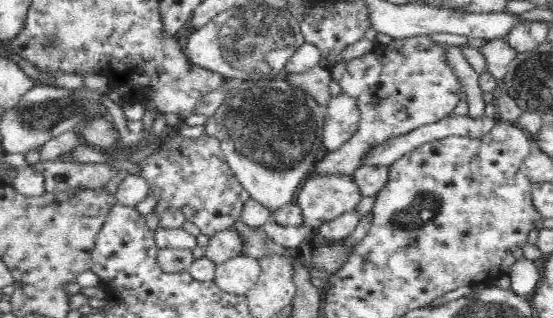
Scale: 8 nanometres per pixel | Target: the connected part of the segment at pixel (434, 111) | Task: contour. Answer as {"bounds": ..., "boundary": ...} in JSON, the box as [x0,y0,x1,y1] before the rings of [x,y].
{"bounds":[316,36,463,176],"boundary":[[[428,36],[408,37],[406,40],[392,40],[389,44],[374,43],[374,49],[362,57],[340,62],[331,67],[331,78],[340,85],[343,93],[351,95],[360,110],[360,123],[356,133],[346,141],[338,151],[328,151],[316,165],[316,172],[322,176],[336,176],[348,174],[353,176],[362,166],[366,152],[374,146],[380,145],[389,139],[410,133],[423,125],[436,123],[446,116],[452,115],[454,108],[460,103],[458,91],[463,90],[460,78],[448,66],[444,44],[434,43]]]}

